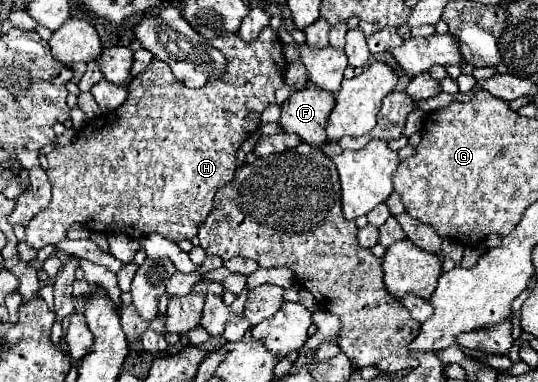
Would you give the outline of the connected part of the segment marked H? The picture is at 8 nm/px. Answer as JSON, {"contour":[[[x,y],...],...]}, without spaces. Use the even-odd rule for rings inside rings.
{"contour":[[[271,26],[263,28],[255,42],[245,42],[239,32],[221,34],[209,42],[227,58],[227,68],[221,76],[211,76],[203,88],[191,90],[173,76],[167,64],[153,60],[143,74],[129,82],[129,96],[123,106],[115,110],[115,116],[91,120],[83,130],[79,130],[71,144],[55,146],[47,154],[47,176],[53,194],[47,208],[33,216],[25,226],[27,244],[33,250],[57,244],[75,222],[105,236],[115,230],[123,230],[131,238],[143,238],[157,232],[173,242],[179,242],[185,238],[191,240],[197,234],[199,222],[203,222],[203,218],[211,212],[217,188],[225,186],[235,176],[235,154],[241,144],[257,132],[263,110],[275,102],[275,92],[283,86],[283,70],[287,66],[283,44]]]}

